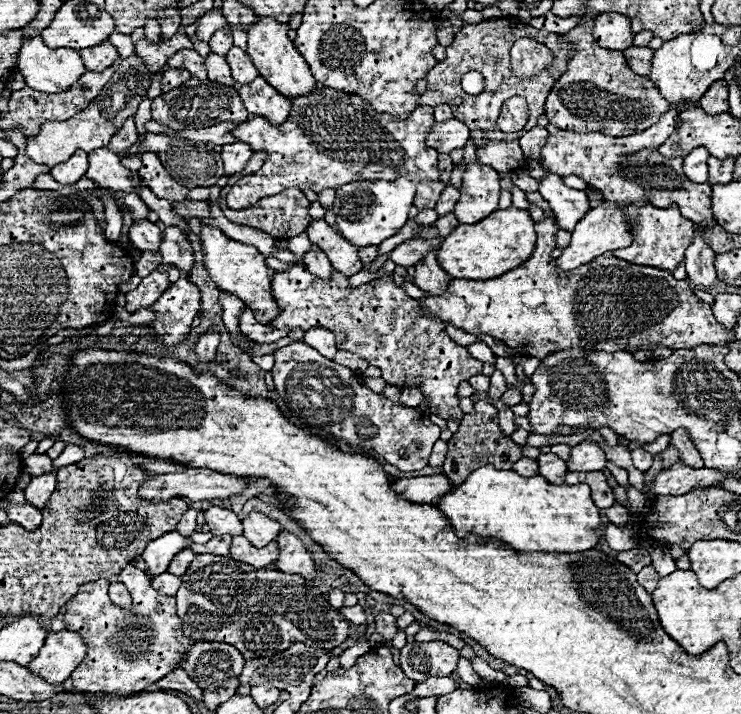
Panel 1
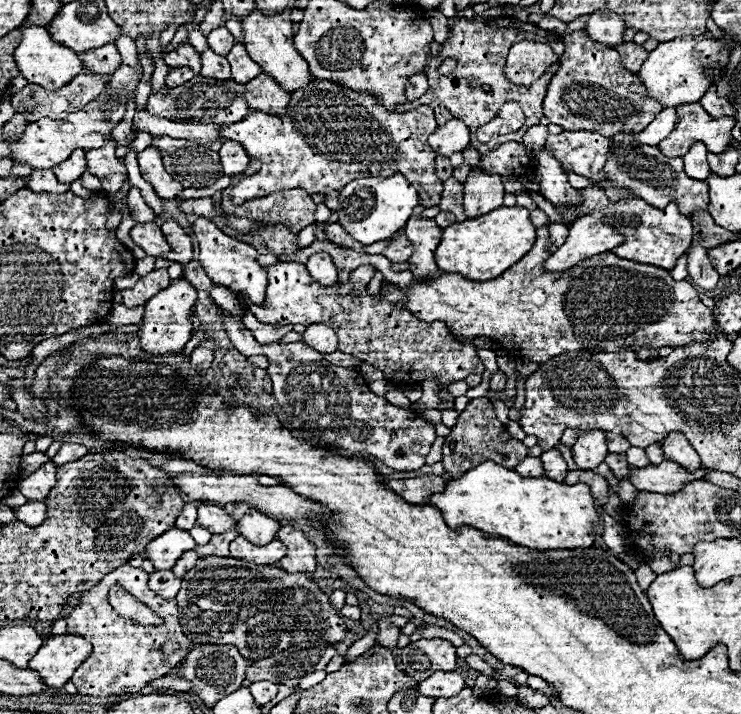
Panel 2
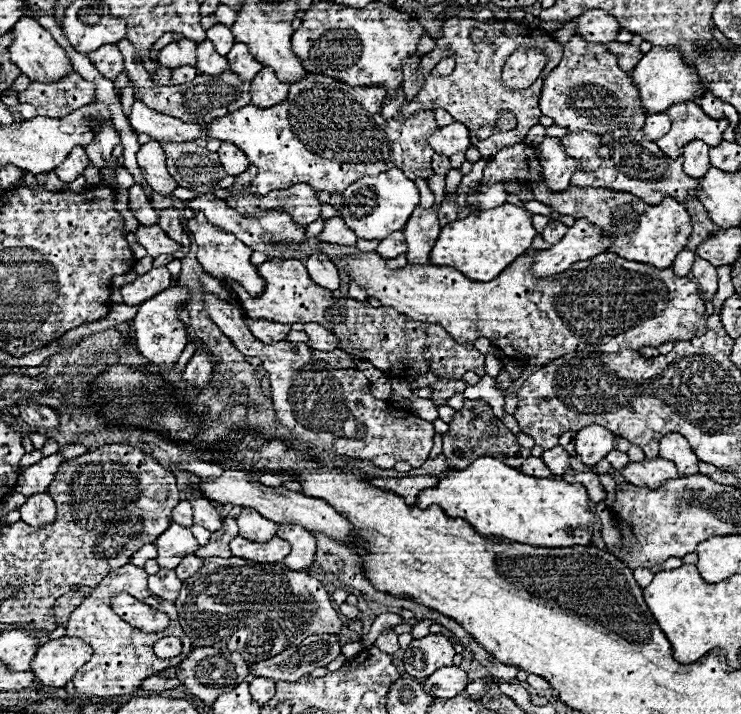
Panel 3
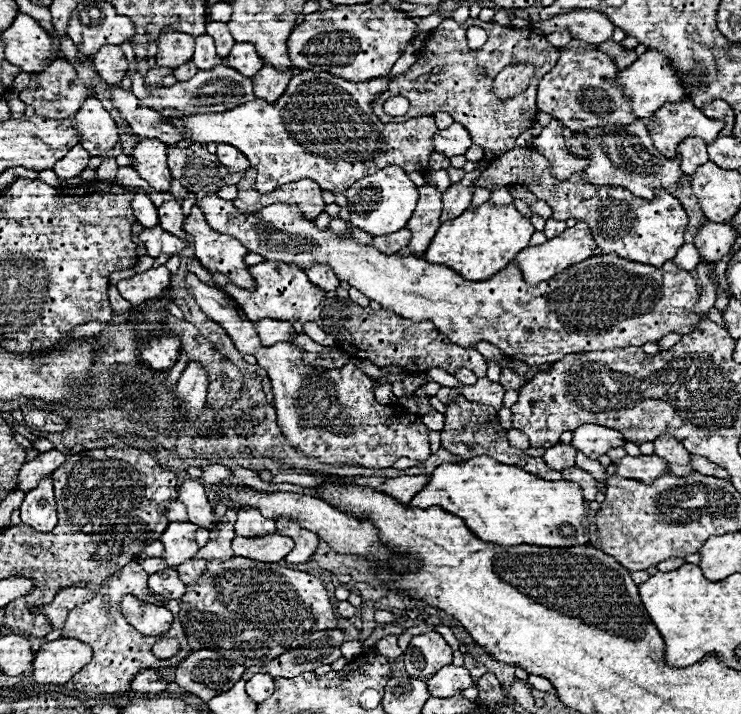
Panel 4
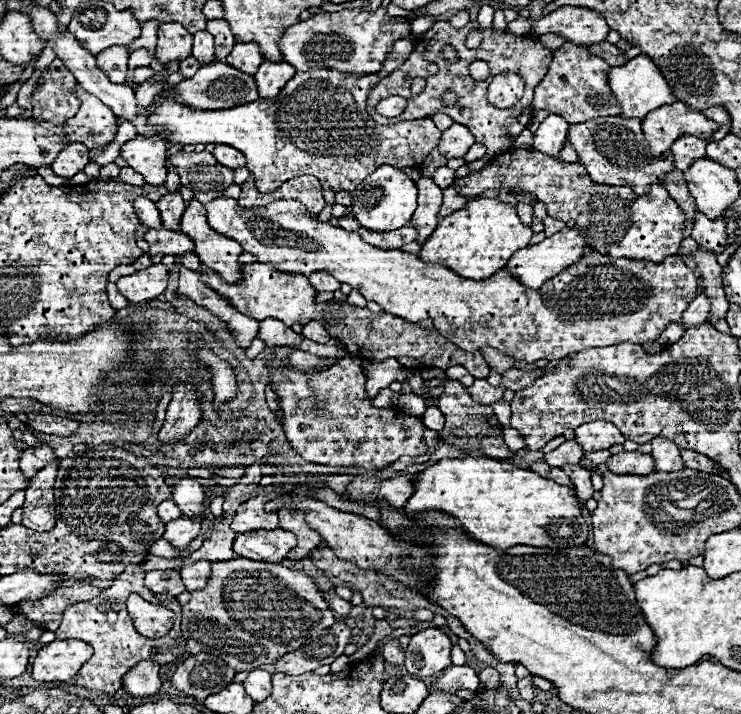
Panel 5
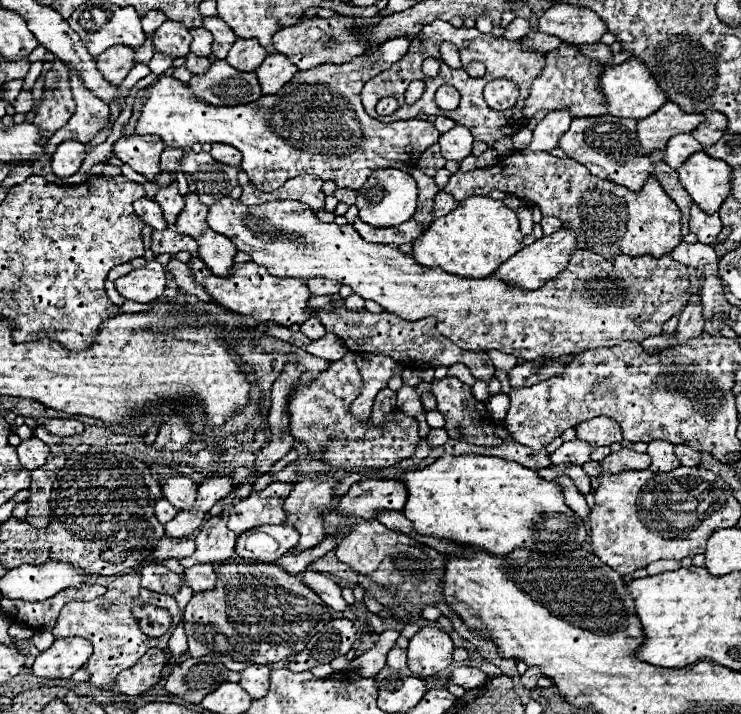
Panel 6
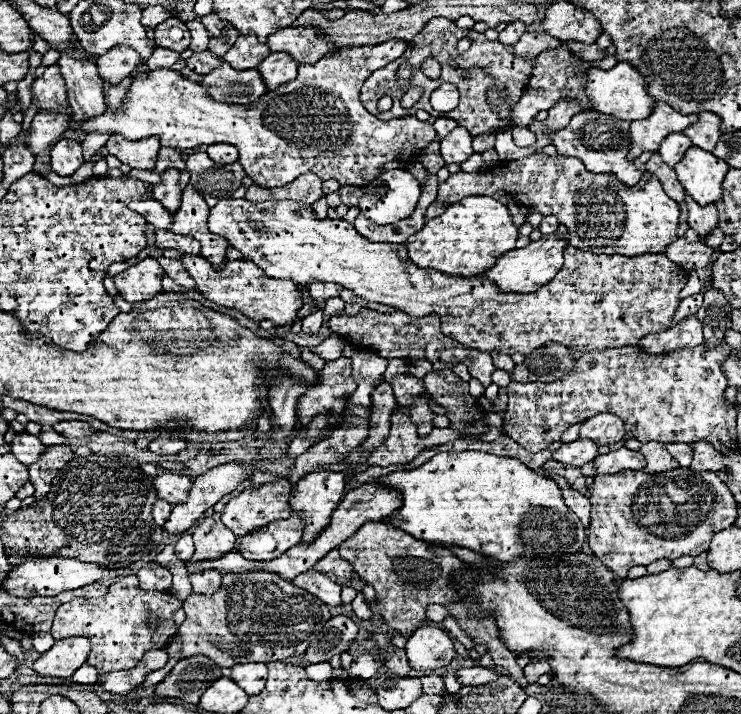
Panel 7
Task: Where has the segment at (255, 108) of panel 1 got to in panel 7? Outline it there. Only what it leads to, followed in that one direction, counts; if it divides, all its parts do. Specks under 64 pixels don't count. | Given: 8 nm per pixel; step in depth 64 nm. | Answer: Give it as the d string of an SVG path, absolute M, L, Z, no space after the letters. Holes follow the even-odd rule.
M272 52L260 66L258 72L262 74L262 80L268 90L276 90L284 82L290 82L296 78L298 64L284 52Z

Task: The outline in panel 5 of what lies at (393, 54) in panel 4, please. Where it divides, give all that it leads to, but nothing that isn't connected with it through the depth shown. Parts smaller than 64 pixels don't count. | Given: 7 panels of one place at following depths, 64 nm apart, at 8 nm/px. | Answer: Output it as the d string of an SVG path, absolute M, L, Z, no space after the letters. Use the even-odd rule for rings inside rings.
M386 6L376 12L366 8L342 8L338 12L320 12L294 26L280 38L280 50L284 60L296 70L320 70L334 68L352 76L376 74L382 70L382 62L394 48L396 40L408 38L412 32L410 22L390 16Z

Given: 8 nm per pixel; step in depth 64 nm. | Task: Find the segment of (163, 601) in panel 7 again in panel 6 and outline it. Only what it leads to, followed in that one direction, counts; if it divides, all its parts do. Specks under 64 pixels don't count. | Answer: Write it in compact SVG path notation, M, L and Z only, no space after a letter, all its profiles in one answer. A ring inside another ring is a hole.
M132 572L132 574L122 574L118 576L106 590L104 596L90 600L90 602L68 602L64 604L64 608L60 610L56 628L52 630L52 634L56 638L70 638L70 636L80 636L92 642L94 646L94 654L88 658L86 662L86 670L90 674L90 684L100 688L100 690L112 690L114 688L114 680L122 670L132 668L150 648L158 648L162 652L168 654L168 640L176 628L176 624L170 626L170 630L160 636L160 638L148 638L146 634L140 632L136 618L132 616L132 598L140 598L146 604L154 604L160 608L166 608L174 618L180 618L180 610L178 604L174 600L174 596L166 596L166 594L152 594L152 590L144 590L140 586L140 572Z

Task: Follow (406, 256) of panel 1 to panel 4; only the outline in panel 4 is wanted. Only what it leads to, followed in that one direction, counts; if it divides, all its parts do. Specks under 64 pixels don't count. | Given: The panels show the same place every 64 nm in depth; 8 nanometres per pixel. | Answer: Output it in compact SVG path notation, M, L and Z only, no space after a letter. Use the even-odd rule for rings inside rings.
M404 228L404 230L398 230L396 234L386 234L384 238L374 238L372 246L374 246L376 250L380 250L382 254L396 254L396 252L400 252L408 242L410 242L410 232Z

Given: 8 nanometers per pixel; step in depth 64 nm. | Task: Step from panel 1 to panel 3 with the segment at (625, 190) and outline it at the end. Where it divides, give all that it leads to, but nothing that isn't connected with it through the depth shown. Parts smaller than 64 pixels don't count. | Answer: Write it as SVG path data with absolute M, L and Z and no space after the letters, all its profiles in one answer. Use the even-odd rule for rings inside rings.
M658 112L658 114L652 114L650 120L646 120L644 124L644 138L650 140L650 142L656 142L658 138L662 138L664 134L668 134L670 130L670 116L666 112ZM586 130L570 132L570 134L560 138L560 144L564 146L566 156L580 162L582 172L592 172L602 164L598 148L604 142L602 142L602 136L598 136L594 132L586 132Z

